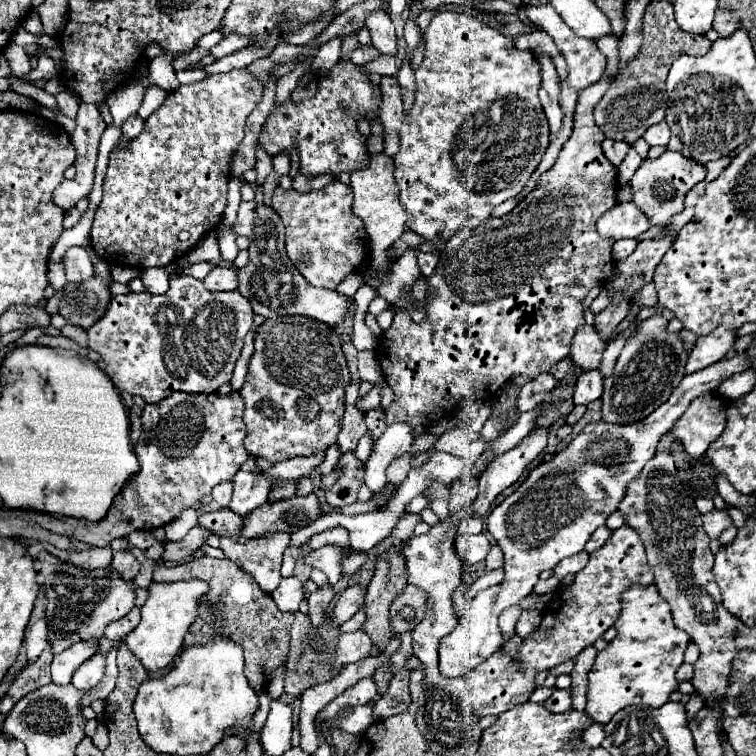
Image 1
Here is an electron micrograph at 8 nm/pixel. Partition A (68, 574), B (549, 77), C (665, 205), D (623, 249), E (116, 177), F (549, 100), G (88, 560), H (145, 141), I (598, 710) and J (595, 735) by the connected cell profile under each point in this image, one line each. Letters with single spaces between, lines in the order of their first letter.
A
B F
C
D
E H
G
I
J

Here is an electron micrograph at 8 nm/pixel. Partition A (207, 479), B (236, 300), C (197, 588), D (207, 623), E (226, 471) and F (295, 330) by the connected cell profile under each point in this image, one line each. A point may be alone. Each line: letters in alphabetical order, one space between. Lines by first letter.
A E
B
C
D
F

